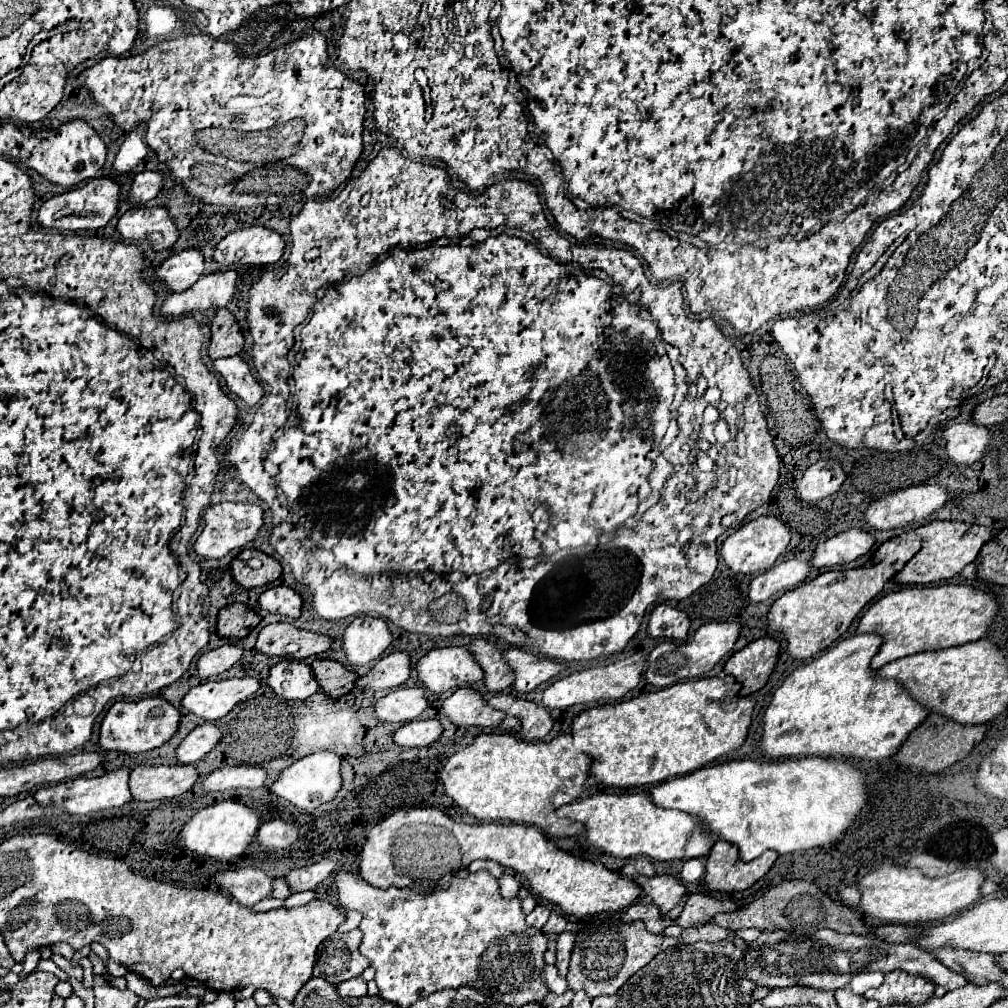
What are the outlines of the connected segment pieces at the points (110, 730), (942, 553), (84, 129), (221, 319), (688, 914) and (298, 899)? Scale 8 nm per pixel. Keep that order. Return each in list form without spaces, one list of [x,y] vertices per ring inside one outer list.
[[[142,698],[136,702],[116,702],[100,728],[100,748],[106,752],[140,754],[166,744],[180,726],[180,712],[164,698]]]
[[[932,522],[928,524],[930,534],[928,538],[922,538],[920,542],[924,542],[924,546],[920,548],[920,552],[896,574],[896,582],[900,584],[932,584],[932,582],[940,582],[940,580],[948,580],[952,576],[956,576],[958,572],[964,570],[966,564],[974,562],[978,558],[980,548],[992,540],[996,534],[986,528],[986,526],[978,526],[978,524],[964,524],[964,522]]]
[[[72,120],[72,122],[62,126],[62,134],[56,134],[52,138],[40,140],[32,148],[30,158],[26,160],[26,166],[36,170],[38,174],[42,174],[46,180],[50,180],[54,184],[72,188],[72,186],[78,186],[84,180],[94,178],[94,174],[104,166],[106,152],[108,152],[106,144],[94,132],[94,128],[90,128],[84,120]]]
[[[220,308],[212,322],[210,358],[216,360],[216,358],[234,356],[234,354],[240,354],[242,348],[244,348],[242,328],[238,326],[234,314],[230,314],[226,308]]]
[[[690,894],[682,914],[676,920],[676,924],[682,926],[682,928],[706,924],[706,922],[712,920],[714,914],[718,914],[718,912],[734,912],[736,908],[738,906],[732,900],[720,900],[720,898],[706,896],[706,894]]]
[[[310,890],[310,892],[298,892],[298,894],[292,894],[286,898],[286,908],[294,908],[294,906],[302,906],[302,904],[308,904],[308,900],[316,900],[320,898],[318,892]]]

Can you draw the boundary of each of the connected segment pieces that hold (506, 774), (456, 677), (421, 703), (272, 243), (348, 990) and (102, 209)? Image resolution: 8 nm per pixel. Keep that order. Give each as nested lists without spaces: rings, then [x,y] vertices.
[[[480,734],[474,744],[456,752],[442,770],[442,782],[446,794],[466,812],[480,820],[498,820],[498,822],[512,822],[512,824],[528,824],[538,826],[548,836],[578,836],[584,834],[584,824],[562,820],[556,816],[556,810],[564,804],[570,804],[580,798],[584,792],[586,780],[590,776],[592,758],[584,752],[578,752],[572,744],[570,734],[560,734],[550,742],[520,742],[510,734]]]
[[[468,646],[430,650],[416,668],[420,680],[432,692],[448,692],[452,688],[472,686],[484,678],[484,672]]]
[[[398,688],[374,706],[374,712],[380,720],[386,722],[412,722],[428,708],[428,698],[424,688]]]
[[[250,226],[230,232],[214,250],[214,262],[218,264],[274,264],[284,254],[284,238],[264,226]]]
[[[362,976],[346,980],[342,984],[338,984],[338,994],[340,996],[354,996],[354,998],[362,998],[366,996],[366,982]]]
[[[96,178],[84,184],[82,188],[64,192],[60,196],[54,196],[46,200],[38,212],[38,222],[44,228],[56,228],[56,230],[96,230],[106,226],[118,212],[120,204],[120,184],[112,178]]]

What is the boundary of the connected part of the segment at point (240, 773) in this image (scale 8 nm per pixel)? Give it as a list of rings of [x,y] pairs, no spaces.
[[[224,766],[212,772],[204,782],[204,790],[230,790],[230,788],[262,788],[268,780],[268,774],[260,766]]]

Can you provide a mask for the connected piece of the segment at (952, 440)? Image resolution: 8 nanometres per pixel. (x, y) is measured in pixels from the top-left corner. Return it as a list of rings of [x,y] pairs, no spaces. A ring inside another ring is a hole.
[[[974,422],[954,424],[944,430],[946,436],[946,452],[956,464],[974,464],[984,458],[990,446],[990,430],[978,426]]]

